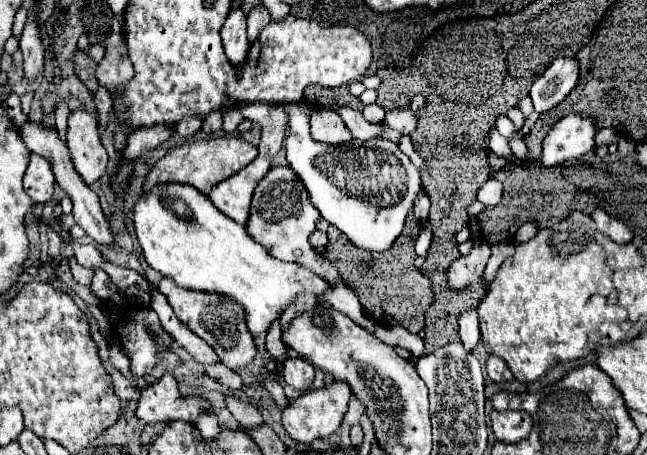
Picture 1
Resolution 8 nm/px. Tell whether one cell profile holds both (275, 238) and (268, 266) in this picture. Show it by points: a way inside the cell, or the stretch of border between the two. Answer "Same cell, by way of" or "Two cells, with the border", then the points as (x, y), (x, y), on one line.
Two cells, with the border (244, 225), (247, 234), (257, 244), (264, 246), (268, 253), (273, 255), (273, 258), (287, 262), (296, 262), (317, 273), (317, 276), (322, 278)

